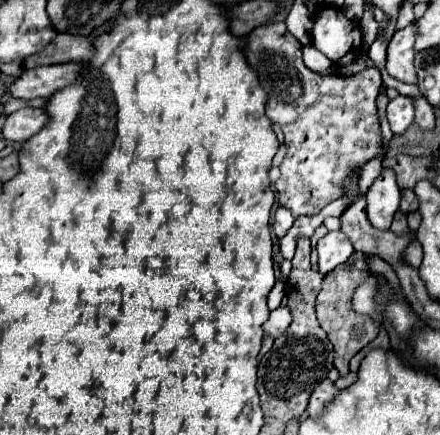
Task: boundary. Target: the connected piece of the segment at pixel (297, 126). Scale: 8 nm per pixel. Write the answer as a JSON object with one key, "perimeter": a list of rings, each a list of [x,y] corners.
{"perimeter":[[[273,22],[273,24],[263,24],[255,28],[249,36],[243,38],[243,54],[247,64],[257,72],[259,84],[265,88],[269,96],[267,108],[265,108],[267,118],[279,124],[285,134],[287,156],[283,158],[279,166],[281,176],[275,182],[277,200],[281,206],[289,208],[293,216],[317,214],[329,202],[345,194],[345,190],[341,190],[341,182],[355,166],[361,166],[373,156],[381,154],[381,130],[379,130],[379,118],[377,118],[377,106],[375,106],[375,98],[383,82],[381,72],[375,68],[367,68],[351,76],[311,72],[303,64],[299,40],[295,40],[295,36],[289,34],[289,30],[285,28],[285,22]]]}

